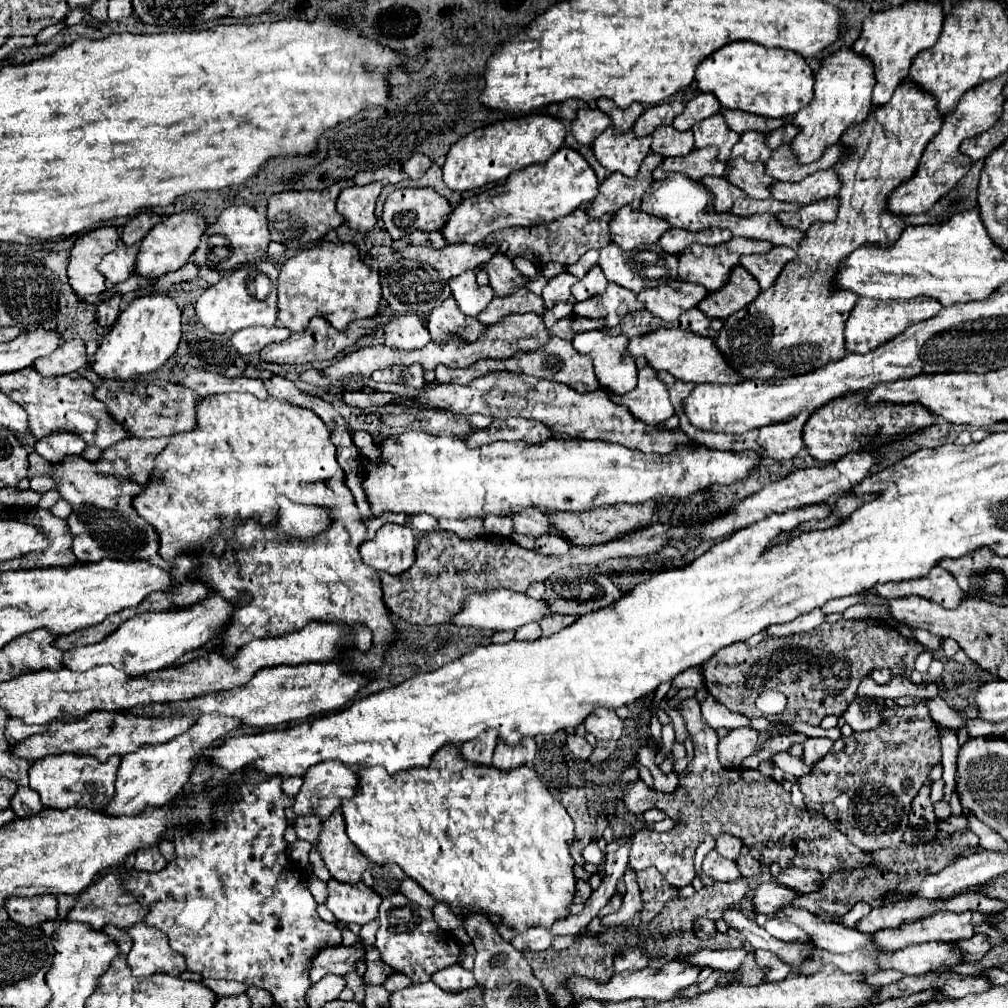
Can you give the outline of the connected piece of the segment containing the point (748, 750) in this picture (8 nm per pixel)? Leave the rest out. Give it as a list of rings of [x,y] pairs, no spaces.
[[[746,726],[746,728],[736,728],[726,738],[722,738],[718,744],[718,758],[720,758],[722,766],[726,766],[726,764],[740,766],[740,762],[746,756],[754,754],[758,734],[760,734],[758,730]]]

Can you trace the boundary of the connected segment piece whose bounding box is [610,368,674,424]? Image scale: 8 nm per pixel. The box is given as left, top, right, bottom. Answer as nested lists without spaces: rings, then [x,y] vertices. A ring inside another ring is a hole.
[[[652,368],[640,370],[638,386],[630,394],[624,394],[622,398],[618,398],[616,394],[610,394],[610,398],[630,408],[630,412],[646,424],[660,424],[674,414],[674,406],[668,398],[668,390],[656,378],[656,372]]]

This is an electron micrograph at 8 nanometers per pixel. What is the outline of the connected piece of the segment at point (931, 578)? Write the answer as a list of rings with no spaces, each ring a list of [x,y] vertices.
[[[936,566],[926,578],[918,578],[914,582],[890,582],[888,586],[874,586],[882,598],[902,598],[902,596],[922,596],[944,608],[958,608],[966,594],[962,594],[958,582],[952,574],[940,566]]]

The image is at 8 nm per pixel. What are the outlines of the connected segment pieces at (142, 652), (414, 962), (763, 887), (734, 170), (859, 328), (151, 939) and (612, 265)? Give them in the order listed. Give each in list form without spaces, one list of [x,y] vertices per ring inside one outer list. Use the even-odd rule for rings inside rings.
[[[210,596],[200,602],[196,602],[190,608],[184,610],[172,610],[172,612],[144,612],[140,616],[134,616],[126,620],[116,632],[106,636],[102,642],[92,644],[92,646],[82,646],[64,652],[62,664],[74,672],[86,672],[94,666],[104,666],[110,664],[118,670],[124,670],[126,676],[136,678],[144,676],[150,672],[158,672],[184,656],[190,650],[202,648],[208,644],[218,630],[228,622],[230,614],[234,612],[236,606],[248,604],[248,600],[242,600],[238,604],[230,604],[224,598]]]
[[[392,894],[382,900],[380,904],[380,928],[376,932],[376,948],[382,956],[382,960],[396,968],[398,972],[406,974],[412,978],[416,984],[428,982],[430,974],[434,970],[442,970],[446,966],[452,966],[460,962],[462,948],[454,934],[442,930],[436,920],[432,910],[418,906],[416,902],[410,902],[404,894]],[[390,924],[402,924],[402,926],[390,926]]]
[[[764,882],[754,888],[752,896],[752,912],[772,916],[774,910],[780,910],[786,906],[786,902],[794,902],[798,894],[788,890],[786,886],[780,886],[776,882]]]
[[[732,158],[730,162],[730,174],[726,174],[730,178],[730,182],[734,182],[734,186],[738,186],[746,196],[750,198],[770,198],[770,186],[772,182],[776,182],[774,178],[770,178],[766,174],[764,164],[750,164],[744,158]]]
[[[860,298],[846,322],[846,348],[850,352],[868,354],[870,350],[882,346],[884,342],[896,338],[902,334],[908,326],[928,320],[936,316],[942,310],[942,304],[938,304],[934,298],[910,298],[910,302],[886,302],[886,300],[872,300],[872,298]]]
[[[142,922],[130,926],[132,950],[126,956],[126,962],[134,976],[150,976],[156,972],[164,974],[182,974],[186,970],[186,958],[170,948],[166,936],[156,930],[146,928]]]
[[[614,242],[606,248],[600,250],[600,268],[606,276],[608,282],[612,284],[618,284],[622,288],[628,288],[632,292],[642,292],[644,288],[650,288],[654,286],[654,282],[646,280],[642,274],[640,274],[640,268],[632,266],[630,264],[630,258],[628,258],[628,252],[624,252],[620,246],[616,246]]]

